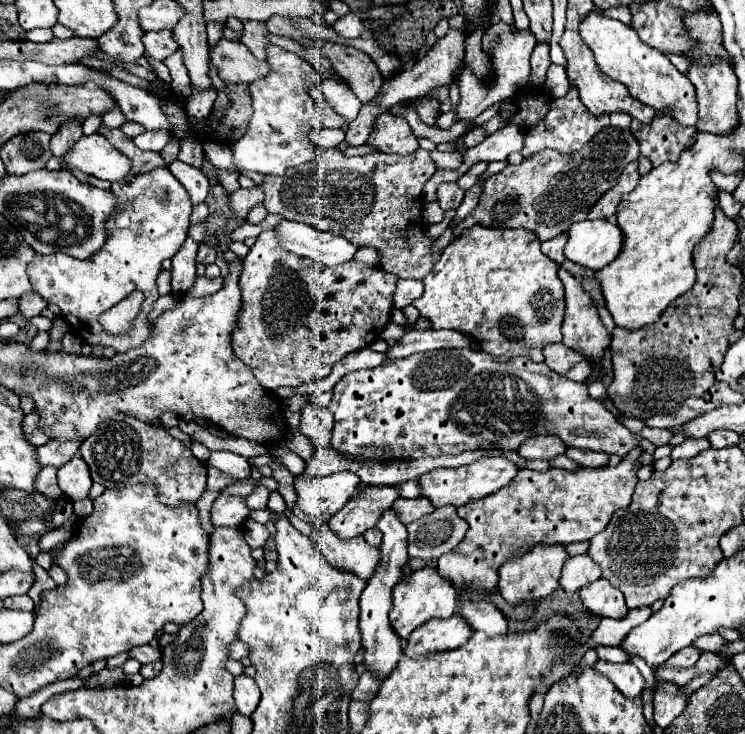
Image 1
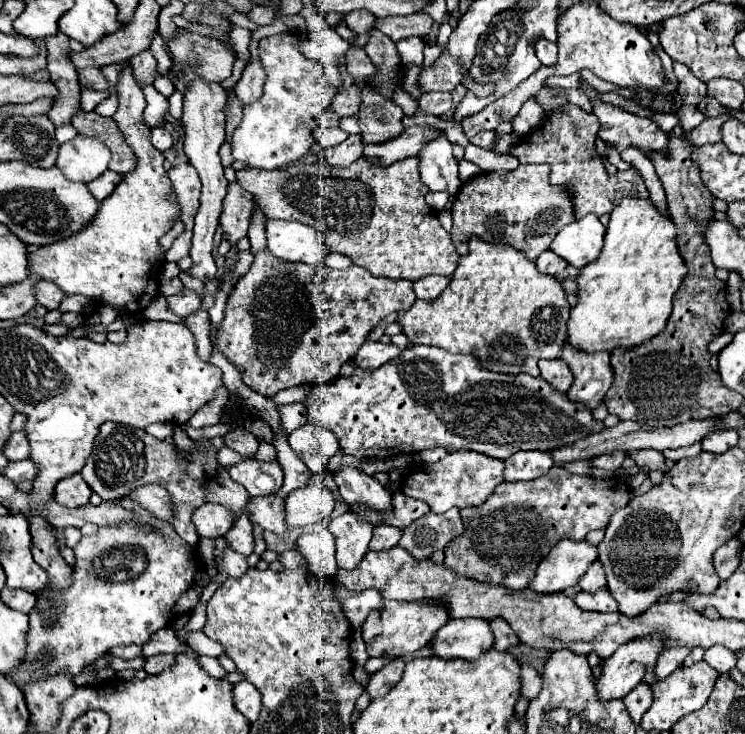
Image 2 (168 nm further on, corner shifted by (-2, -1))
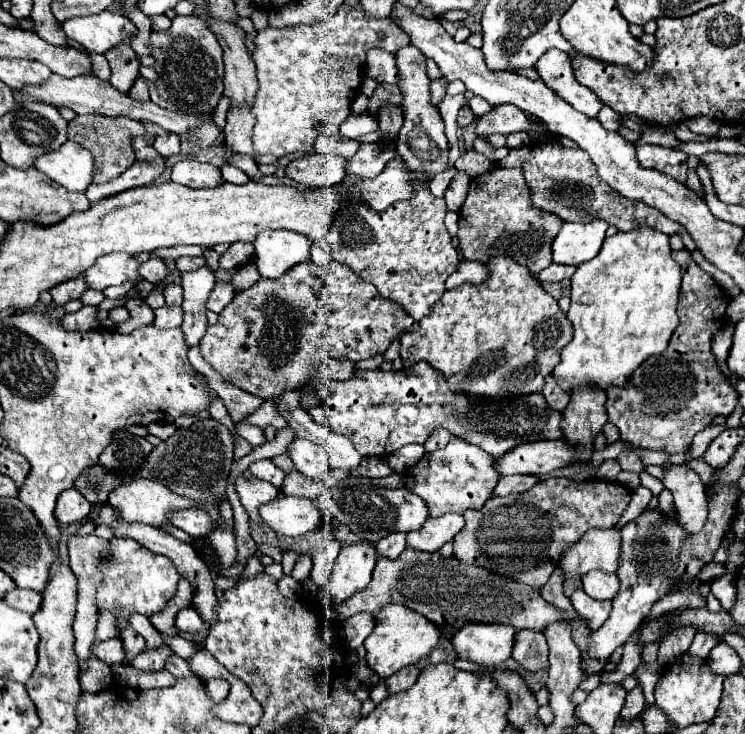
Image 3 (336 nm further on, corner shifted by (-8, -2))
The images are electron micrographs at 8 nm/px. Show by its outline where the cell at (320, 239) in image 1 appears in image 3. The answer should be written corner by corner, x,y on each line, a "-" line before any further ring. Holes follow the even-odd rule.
264,230
254,240
256,266
266,278
280,278
288,268
310,262
312,240
294,230

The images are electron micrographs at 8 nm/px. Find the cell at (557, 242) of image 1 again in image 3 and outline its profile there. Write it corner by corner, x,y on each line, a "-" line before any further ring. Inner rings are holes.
550,264
548,268
544,268
542,272
536,274
536,278
540,282
560,282
570,278
576,272
576,266
564,266
564,264

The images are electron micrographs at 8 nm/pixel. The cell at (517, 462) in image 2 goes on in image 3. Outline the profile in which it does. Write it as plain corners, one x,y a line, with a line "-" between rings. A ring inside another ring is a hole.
530,474
504,476
504,478
500,478
494,494
498,494
498,496
508,496
508,494
516,494
516,492
526,492
526,490
530,490
536,482
538,482
538,476
530,476

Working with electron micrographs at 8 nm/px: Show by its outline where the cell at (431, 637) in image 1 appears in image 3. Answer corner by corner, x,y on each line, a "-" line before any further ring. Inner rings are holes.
470,622
452,636
452,646
460,660
470,660
482,668
498,668
512,654
512,626

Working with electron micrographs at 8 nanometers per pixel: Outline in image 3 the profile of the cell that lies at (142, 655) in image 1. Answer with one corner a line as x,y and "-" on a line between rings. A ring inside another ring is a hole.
120,638
94,644
94,654
106,664
114,664
114,662
124,662
126,660
126,650
124,650

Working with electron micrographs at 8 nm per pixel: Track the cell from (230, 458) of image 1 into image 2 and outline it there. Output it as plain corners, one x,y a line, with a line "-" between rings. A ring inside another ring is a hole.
246,459
238,465
232,465
228,471
230,471
230,477
236,483
240,483
252,497
278,493
278,489
282,487
284,473
276,461
266,463
258,459

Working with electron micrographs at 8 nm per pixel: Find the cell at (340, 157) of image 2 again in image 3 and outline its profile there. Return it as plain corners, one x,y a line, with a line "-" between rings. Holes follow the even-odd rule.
310,152
288,164
288,174
300,184
308,186
336,186
346,176
346,158

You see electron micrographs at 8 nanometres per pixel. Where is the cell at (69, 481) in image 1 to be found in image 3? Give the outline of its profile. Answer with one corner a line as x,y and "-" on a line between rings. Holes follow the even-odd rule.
68,488
58,496
56,502
56,520
64,526
64,524
72,524
72,522
80,522
84,516
88,516
92,504
76,490
76,488

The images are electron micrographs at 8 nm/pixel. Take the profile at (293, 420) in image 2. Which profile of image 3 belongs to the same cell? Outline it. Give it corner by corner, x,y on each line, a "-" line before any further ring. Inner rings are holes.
264,402
262,408
258,408
254,414
250,414
246,420
238,422
238,424
252,424
252,426
258,426
258,428
266,428
266,426
274,426
276,430
284,428
288,422
286,418
276,410
274,402

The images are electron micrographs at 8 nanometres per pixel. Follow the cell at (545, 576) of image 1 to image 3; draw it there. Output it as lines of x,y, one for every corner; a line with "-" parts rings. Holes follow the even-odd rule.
590,530
578,542
566,546
558,560
558,568
564,572
564,580
578,580
590,570
616,572
620,556
618,530

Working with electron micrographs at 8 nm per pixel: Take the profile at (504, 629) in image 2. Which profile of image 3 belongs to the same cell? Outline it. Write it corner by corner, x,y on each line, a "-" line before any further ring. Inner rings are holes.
518,630
514,638
514,648
512,648
512,658
518,660
526,670
542,670
548,666
548,644
544,634
536,634
534,630

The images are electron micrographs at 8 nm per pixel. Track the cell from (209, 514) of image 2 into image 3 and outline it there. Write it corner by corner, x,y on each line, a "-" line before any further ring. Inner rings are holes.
188,508
180,510
180,514
172,514
172,524
194,538
206,538
214,530
214,520
200,508

